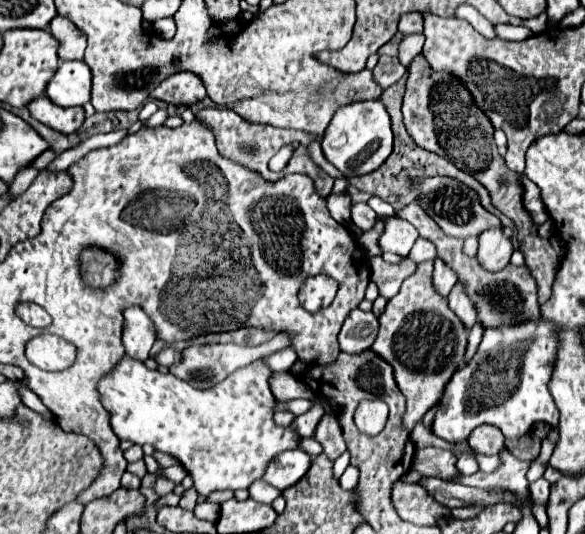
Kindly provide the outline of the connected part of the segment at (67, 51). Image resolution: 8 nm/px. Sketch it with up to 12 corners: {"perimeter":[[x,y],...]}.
{"perimeter":[[56,16],[48,32],[60,44],[60,60],[82,60],[84,32]]}

